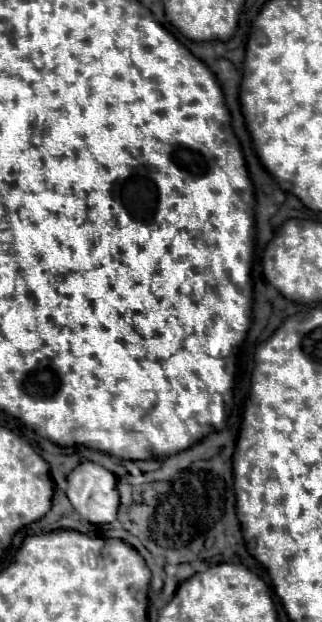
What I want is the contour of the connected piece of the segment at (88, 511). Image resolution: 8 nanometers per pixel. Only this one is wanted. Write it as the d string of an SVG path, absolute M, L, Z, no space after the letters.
M83 462L69 474L67 498L91 524L109 524L117 516L119 492L115 476L101 464Z

